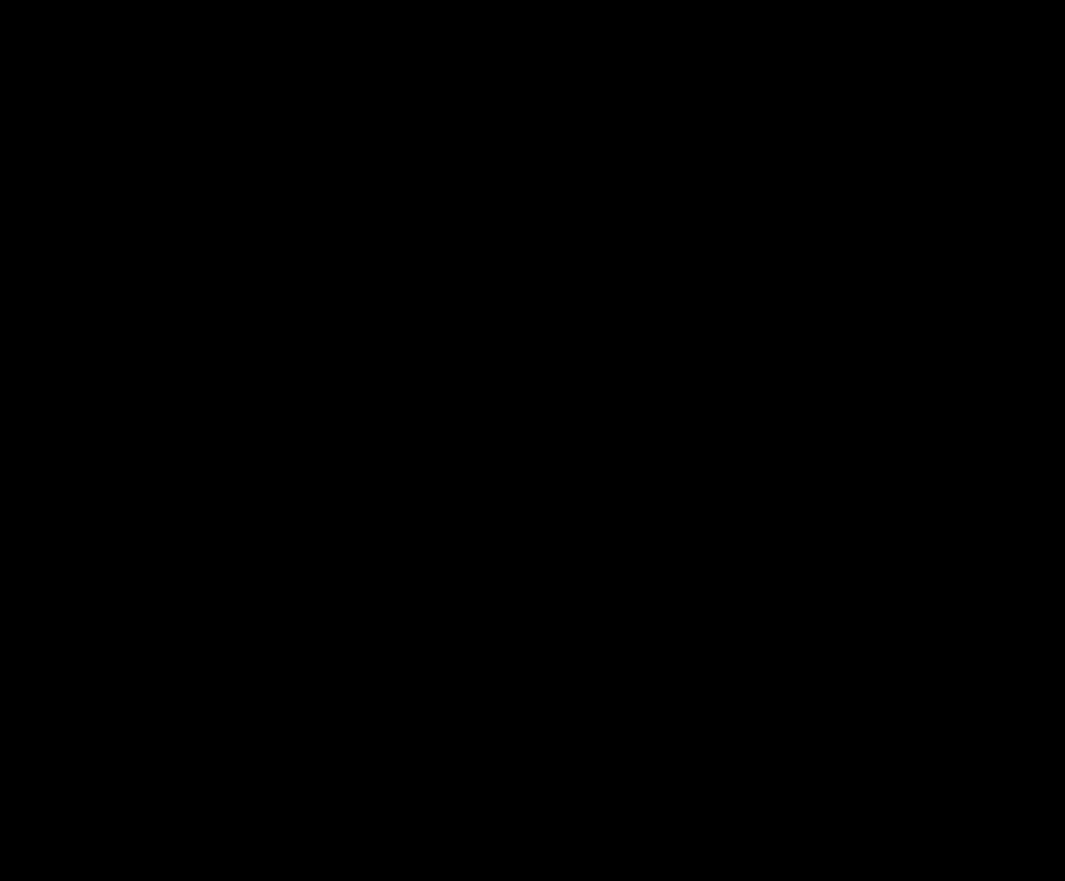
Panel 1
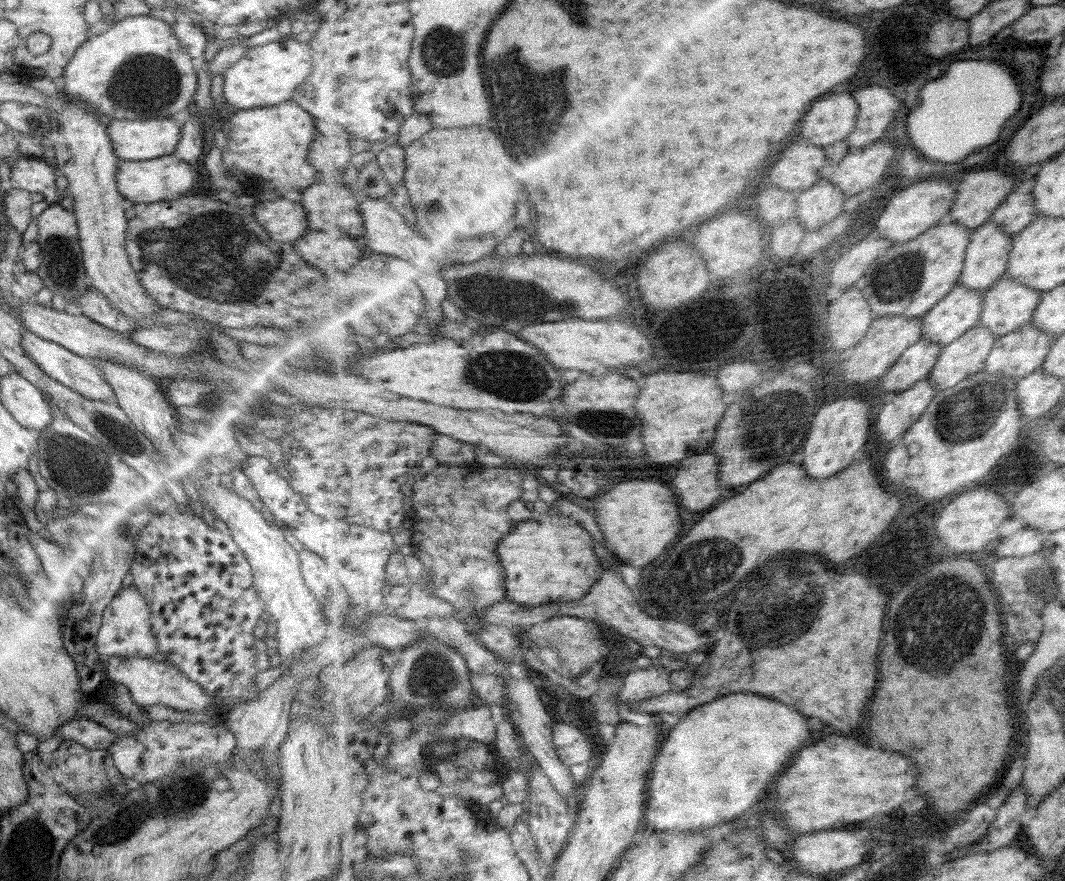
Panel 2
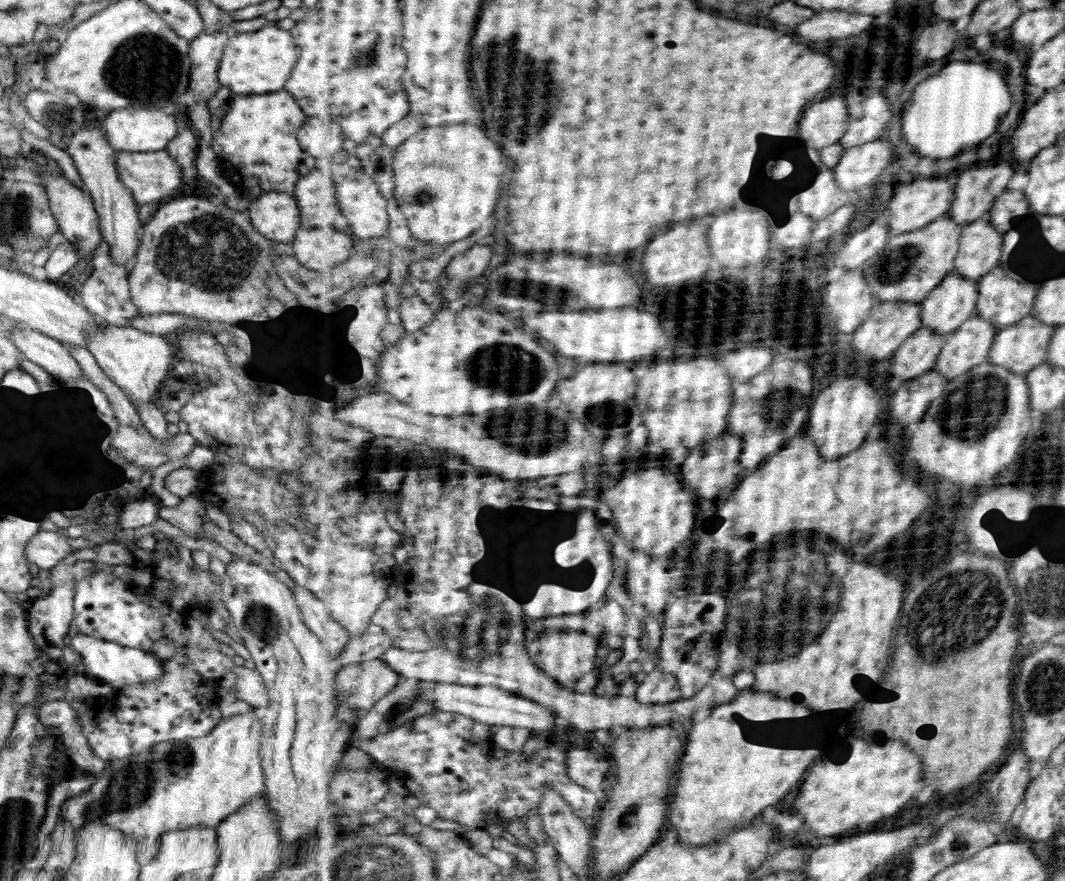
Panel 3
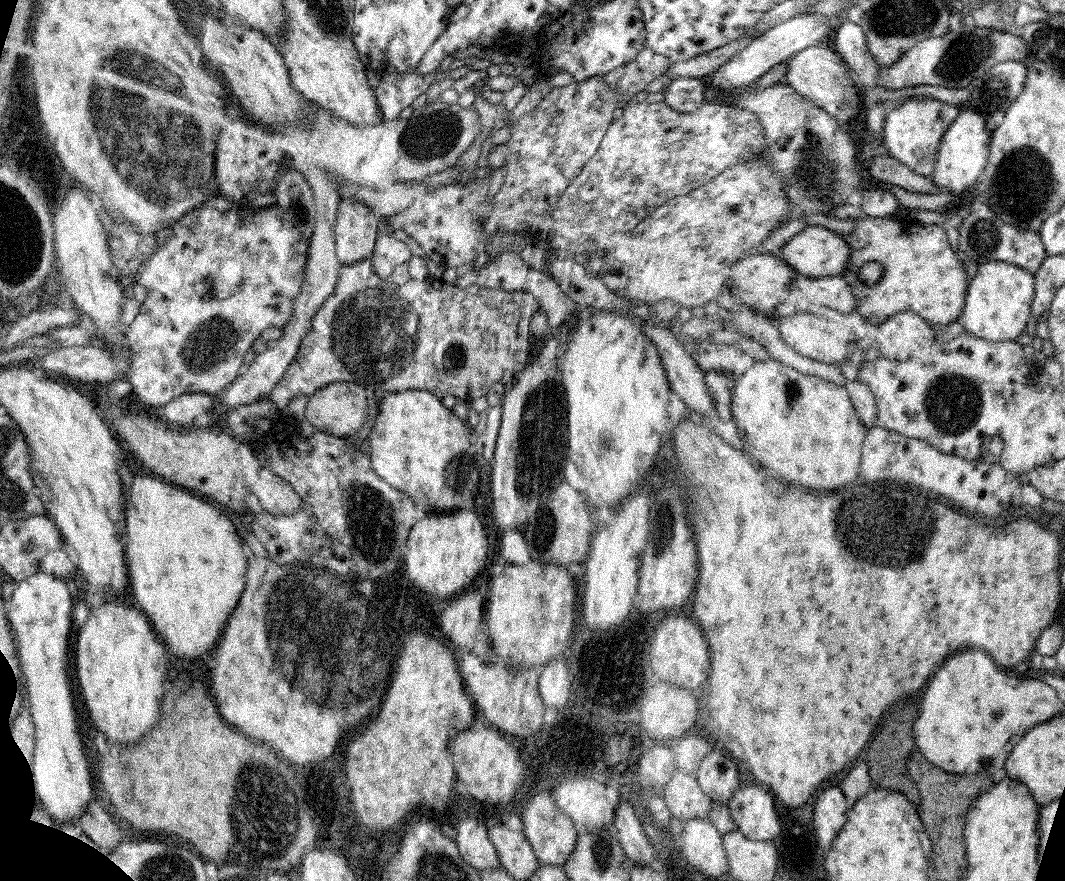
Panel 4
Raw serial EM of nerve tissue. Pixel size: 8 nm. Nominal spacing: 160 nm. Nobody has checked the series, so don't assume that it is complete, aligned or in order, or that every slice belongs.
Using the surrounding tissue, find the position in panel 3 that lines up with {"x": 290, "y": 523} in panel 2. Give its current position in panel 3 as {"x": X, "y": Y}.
{"x": 278, "y": 544}

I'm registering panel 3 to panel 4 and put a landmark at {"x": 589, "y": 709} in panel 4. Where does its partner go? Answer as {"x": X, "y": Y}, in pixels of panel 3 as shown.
{"x": 774, "y": 312}

